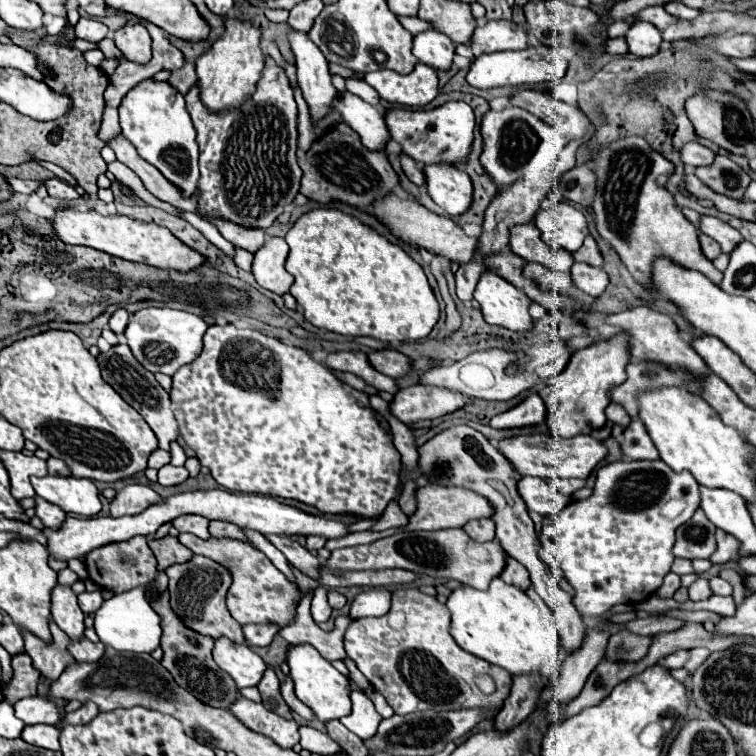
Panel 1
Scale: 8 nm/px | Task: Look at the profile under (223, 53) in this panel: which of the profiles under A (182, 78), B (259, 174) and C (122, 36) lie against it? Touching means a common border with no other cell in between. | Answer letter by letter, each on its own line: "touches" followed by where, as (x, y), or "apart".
A: touches (196, 73)
B: touches (232, 106)
C: apart

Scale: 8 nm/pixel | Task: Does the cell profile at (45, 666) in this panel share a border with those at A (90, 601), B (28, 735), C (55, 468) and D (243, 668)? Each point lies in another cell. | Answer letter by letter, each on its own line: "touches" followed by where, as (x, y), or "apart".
A: apart
B: apart
C: apart
D: apart

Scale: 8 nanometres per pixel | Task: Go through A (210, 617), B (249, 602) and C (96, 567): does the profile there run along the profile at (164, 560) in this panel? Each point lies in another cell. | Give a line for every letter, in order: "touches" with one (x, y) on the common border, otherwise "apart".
A: touches (180, 562)
B: touches (185, 546)
C: touches (152, 553)

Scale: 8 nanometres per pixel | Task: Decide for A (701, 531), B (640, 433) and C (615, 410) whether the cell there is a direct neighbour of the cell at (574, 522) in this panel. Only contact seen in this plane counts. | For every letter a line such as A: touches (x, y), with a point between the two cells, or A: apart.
A: touches (677, 529)
B: touches (641, 459)
C: apart

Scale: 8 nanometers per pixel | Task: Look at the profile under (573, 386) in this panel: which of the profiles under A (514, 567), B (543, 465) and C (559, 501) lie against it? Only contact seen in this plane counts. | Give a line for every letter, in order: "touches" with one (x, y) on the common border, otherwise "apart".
A: apart
B: touches (571, 437)
C: apart

